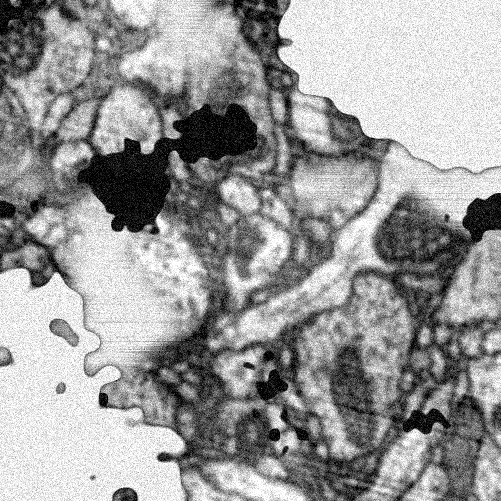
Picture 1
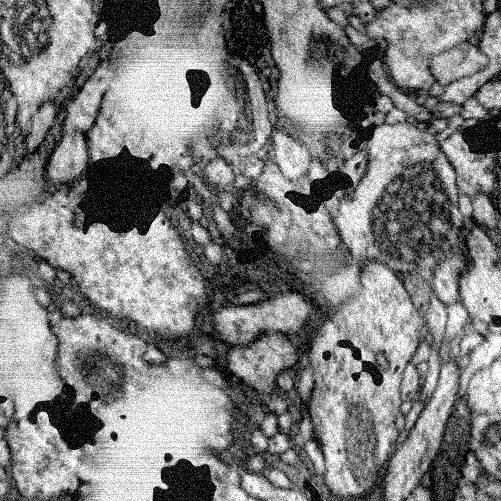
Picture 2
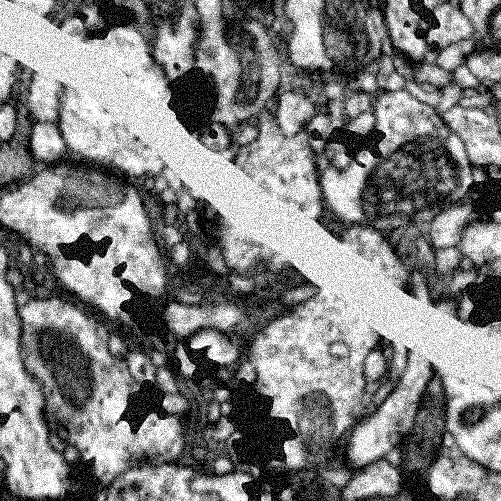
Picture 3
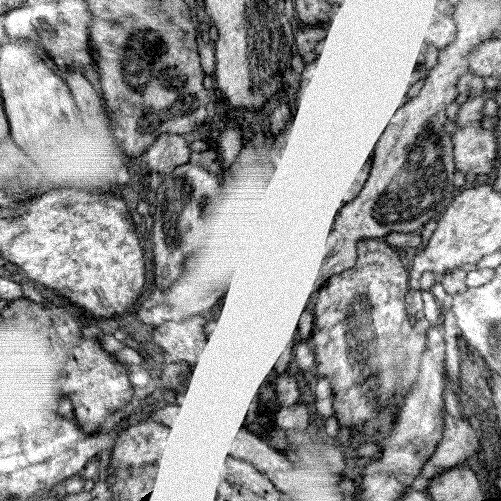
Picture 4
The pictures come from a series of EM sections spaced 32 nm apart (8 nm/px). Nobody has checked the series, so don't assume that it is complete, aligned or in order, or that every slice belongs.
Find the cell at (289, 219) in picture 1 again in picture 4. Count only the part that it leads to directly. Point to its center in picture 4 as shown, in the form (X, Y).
(208, 159)

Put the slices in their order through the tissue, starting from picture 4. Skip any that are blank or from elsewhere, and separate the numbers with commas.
4, 1, 2, 3

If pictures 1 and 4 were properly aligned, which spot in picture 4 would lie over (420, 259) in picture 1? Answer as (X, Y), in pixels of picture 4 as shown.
(407, 223)

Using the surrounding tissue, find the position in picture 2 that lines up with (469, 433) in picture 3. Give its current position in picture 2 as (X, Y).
(490, 452)

